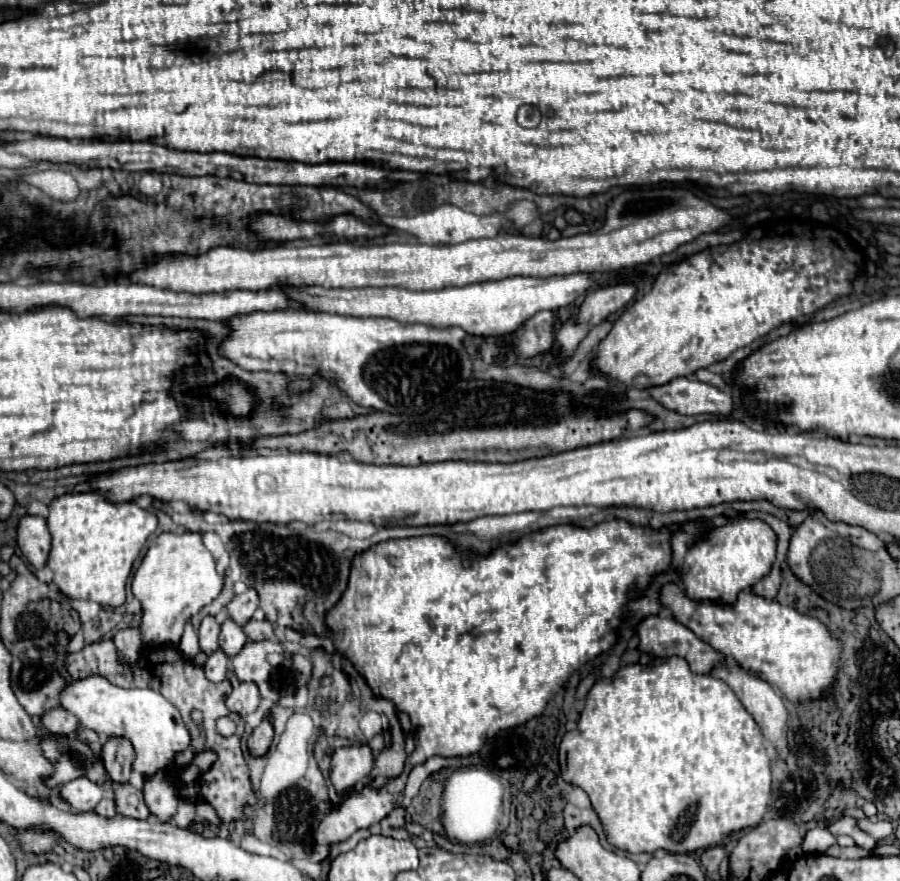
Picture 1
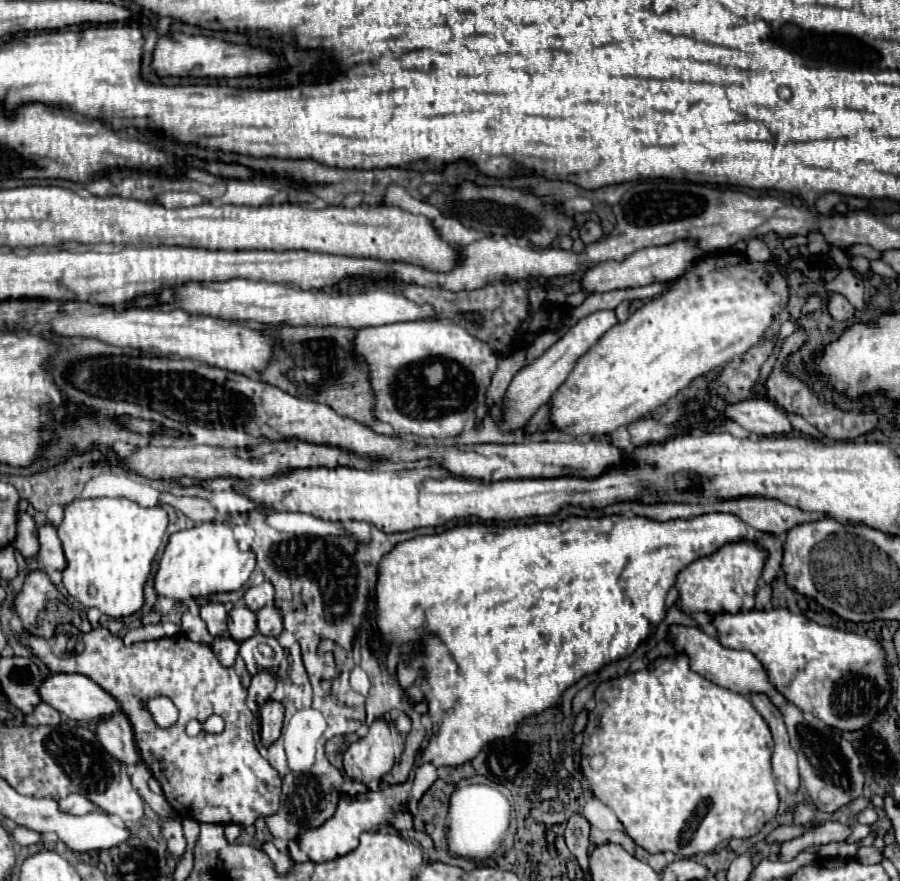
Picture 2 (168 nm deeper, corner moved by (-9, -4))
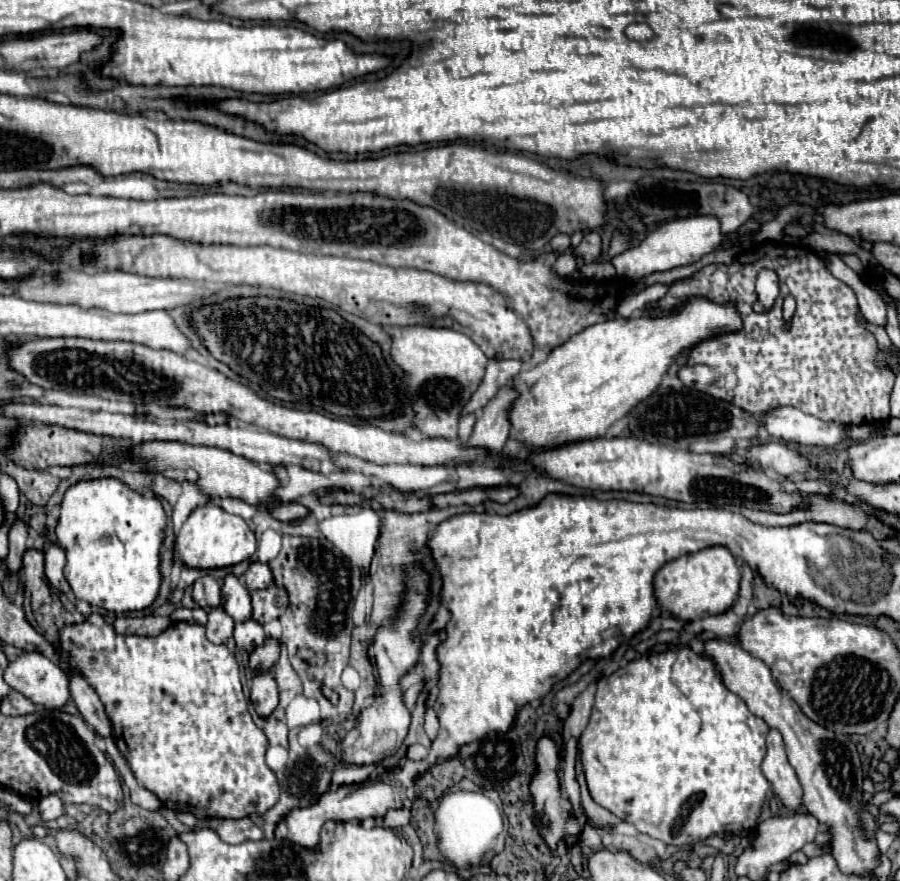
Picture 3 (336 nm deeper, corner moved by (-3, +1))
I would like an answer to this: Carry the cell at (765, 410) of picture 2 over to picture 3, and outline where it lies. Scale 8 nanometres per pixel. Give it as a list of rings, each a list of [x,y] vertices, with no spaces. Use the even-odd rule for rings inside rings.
[[[773,408],[773,412],[761,416],[761,426],[773,438],[811,446],[835,446],[847,438],[845,426],[823,422],[797,408]]]

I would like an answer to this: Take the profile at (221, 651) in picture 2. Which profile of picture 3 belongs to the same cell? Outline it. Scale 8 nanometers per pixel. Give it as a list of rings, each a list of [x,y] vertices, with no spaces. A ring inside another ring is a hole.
[[[215,608],[209,612],[209,622],[207,622],[207,638],[213,644],[227,644],[227,640],[233,636],[233,618],[223,610]]]

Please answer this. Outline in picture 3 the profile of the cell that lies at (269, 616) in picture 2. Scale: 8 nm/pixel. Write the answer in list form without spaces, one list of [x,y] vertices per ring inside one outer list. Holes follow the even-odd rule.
[[[271,584],[265,590],[253,590],[251,600],[253,600],[253,620],[257,620],[259,624],[267,624],[279,618],[289,604],[287,592],[275,584]]]

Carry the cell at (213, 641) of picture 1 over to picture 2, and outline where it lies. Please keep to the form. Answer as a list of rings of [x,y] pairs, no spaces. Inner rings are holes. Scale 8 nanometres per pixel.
[[[209,601],[209,603],[201,605],[201,619],[207,623],[207,629],[213,637],[217,637],[219,633],[227,633],[229,615],[227,615],[227,609],[223,603]]]

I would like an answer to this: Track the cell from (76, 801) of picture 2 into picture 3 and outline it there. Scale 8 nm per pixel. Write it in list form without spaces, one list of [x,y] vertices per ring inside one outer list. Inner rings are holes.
[[[45,796],[41,802],[39,802],[39,812],[41,812],[41,818],[45,820],[45,822],[49,822],[49,820],[57,820],[61,814],[63,814],[63,810],[65,810],[65,802],[59,798],[59,796]]]

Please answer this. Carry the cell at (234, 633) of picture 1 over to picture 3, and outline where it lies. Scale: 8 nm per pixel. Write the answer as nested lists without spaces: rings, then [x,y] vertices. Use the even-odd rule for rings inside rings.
[[[227,576],[223,580],[221,602],[223,602],[225,612],[229,612],[229,616],[235,622],[251,618],[251,596],[249,596],[249,590],[245,588],[245,584],[239,578]]]

